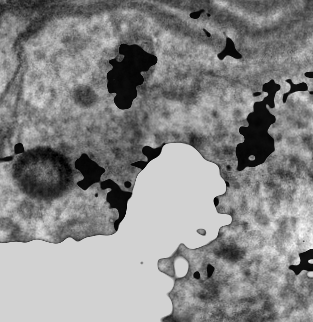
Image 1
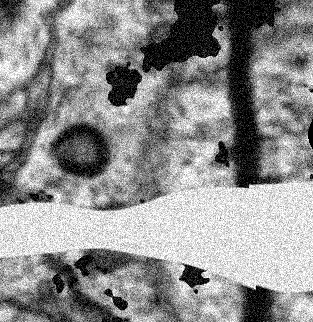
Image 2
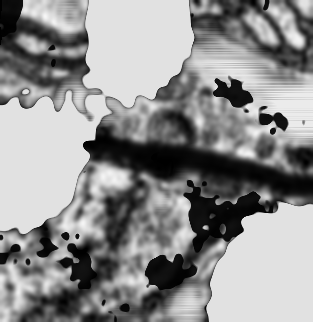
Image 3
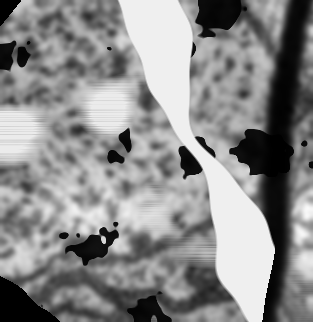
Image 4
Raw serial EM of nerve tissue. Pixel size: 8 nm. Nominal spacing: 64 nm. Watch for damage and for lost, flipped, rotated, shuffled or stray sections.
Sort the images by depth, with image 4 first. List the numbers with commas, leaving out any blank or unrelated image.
4, 2, 1, 3

